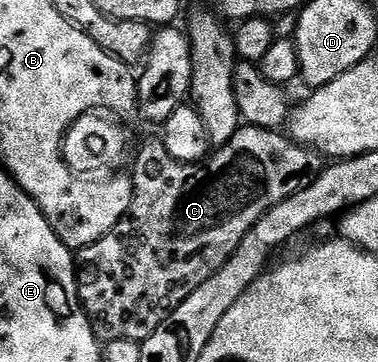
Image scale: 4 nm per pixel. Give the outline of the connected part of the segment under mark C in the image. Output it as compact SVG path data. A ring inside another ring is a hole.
M247 124L241 125L240 130L234 132L234 136L230 136L230 140L226 144L215 147L208 157L200 162L174 160L174 156L170 156L170 152L166 152L166 144L163 140L146 143L137 152L136 163L133 164L132 171L130 171L132 203L124 214L124 221L119 222L109 234L102 236L102 240L81 249L75 255L76 265L79 267L80 303L84 305L84 311L88 313L88 319L94 328L96 337L100 339L101 343L114 340L134 340L141 343L148 339L150 332L154 332L154 328L158 328L158 324L162 324L162 320L166 320L166 316L170 316L170 312L174 312L174 308L178 308L178 304L182 304L182 300L186 300L186 296L190 296L190 292L194 292L194 288L206 284L206 280L210 280L210 276L214 276L214 272L218 272L218 268L227 264L228 259L236 253L238 244L242 244L244 237L251 232L254 224L258 224L258 220L267 210L282 204L282 200L286 200L302 187L310 185L312 179L322 173L325 165L324 155L319 154L317 150L309 150L307 146L299 146L288 137L287 133L281 132L279 129L267 130L261 126Z

